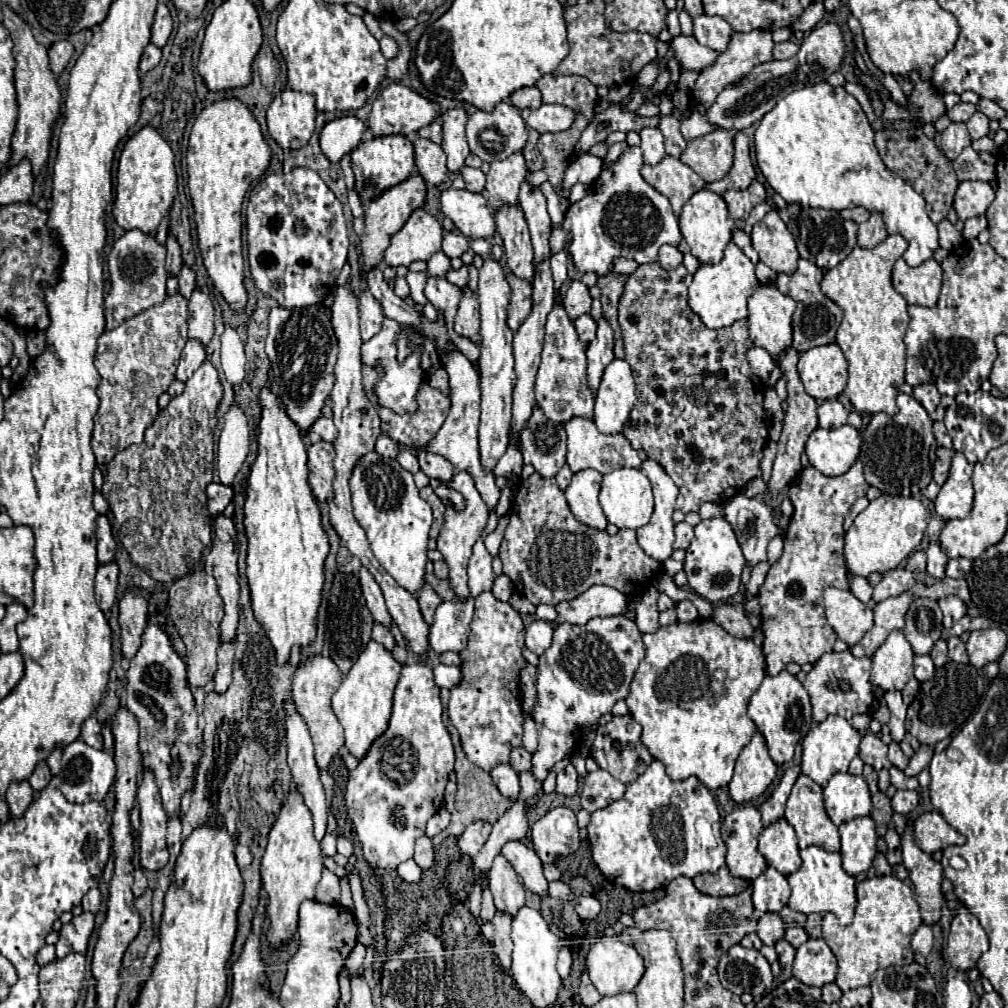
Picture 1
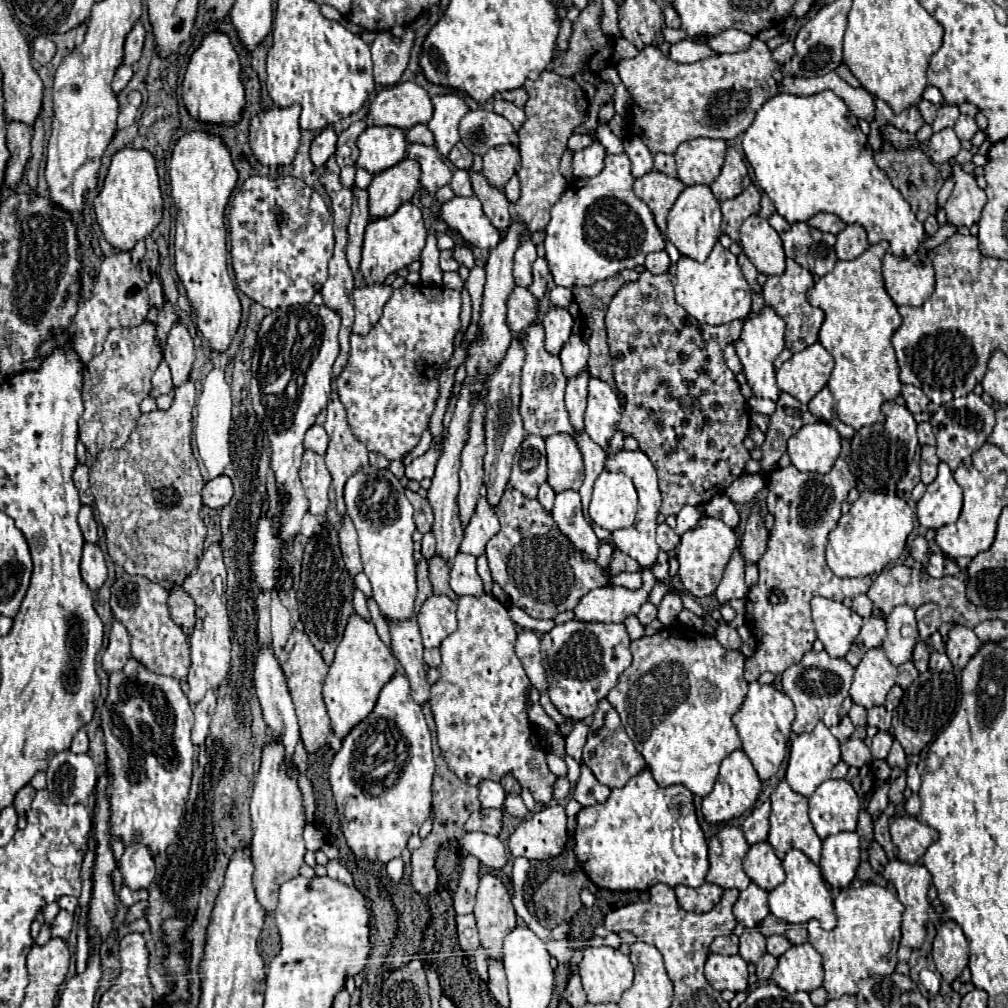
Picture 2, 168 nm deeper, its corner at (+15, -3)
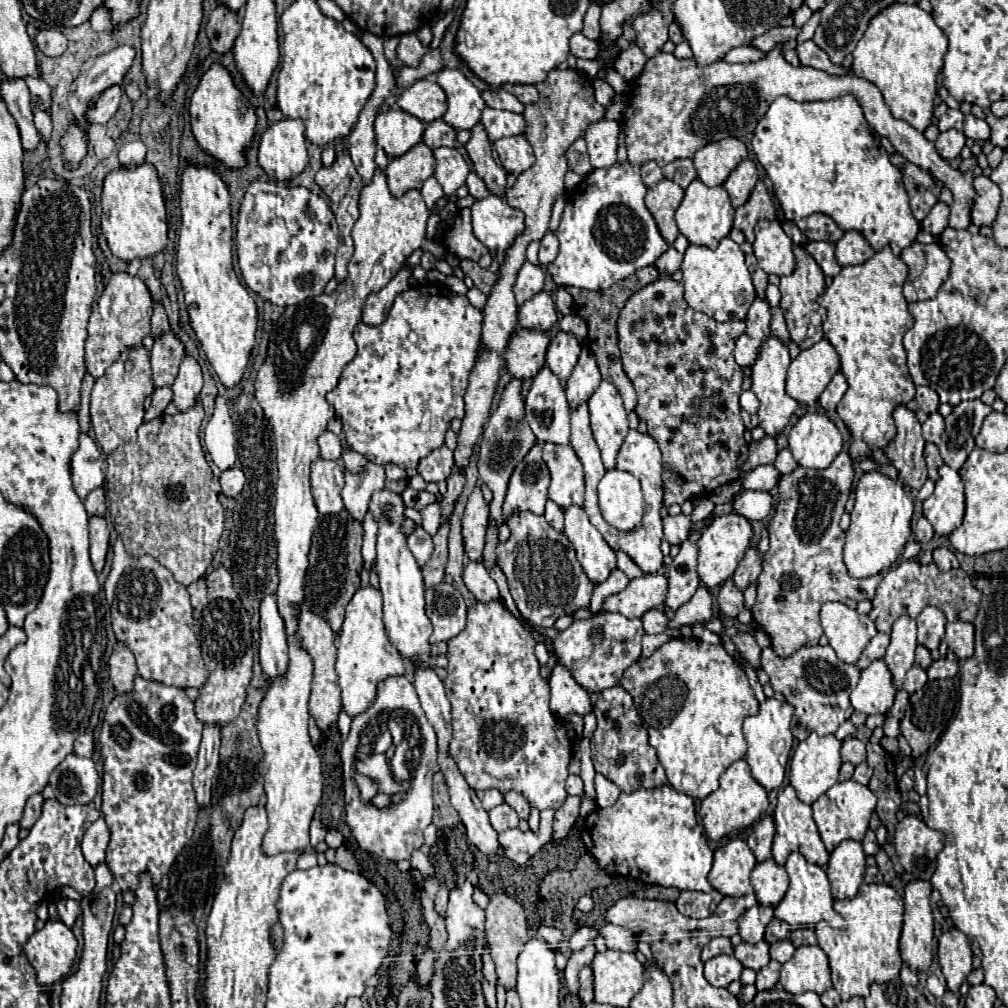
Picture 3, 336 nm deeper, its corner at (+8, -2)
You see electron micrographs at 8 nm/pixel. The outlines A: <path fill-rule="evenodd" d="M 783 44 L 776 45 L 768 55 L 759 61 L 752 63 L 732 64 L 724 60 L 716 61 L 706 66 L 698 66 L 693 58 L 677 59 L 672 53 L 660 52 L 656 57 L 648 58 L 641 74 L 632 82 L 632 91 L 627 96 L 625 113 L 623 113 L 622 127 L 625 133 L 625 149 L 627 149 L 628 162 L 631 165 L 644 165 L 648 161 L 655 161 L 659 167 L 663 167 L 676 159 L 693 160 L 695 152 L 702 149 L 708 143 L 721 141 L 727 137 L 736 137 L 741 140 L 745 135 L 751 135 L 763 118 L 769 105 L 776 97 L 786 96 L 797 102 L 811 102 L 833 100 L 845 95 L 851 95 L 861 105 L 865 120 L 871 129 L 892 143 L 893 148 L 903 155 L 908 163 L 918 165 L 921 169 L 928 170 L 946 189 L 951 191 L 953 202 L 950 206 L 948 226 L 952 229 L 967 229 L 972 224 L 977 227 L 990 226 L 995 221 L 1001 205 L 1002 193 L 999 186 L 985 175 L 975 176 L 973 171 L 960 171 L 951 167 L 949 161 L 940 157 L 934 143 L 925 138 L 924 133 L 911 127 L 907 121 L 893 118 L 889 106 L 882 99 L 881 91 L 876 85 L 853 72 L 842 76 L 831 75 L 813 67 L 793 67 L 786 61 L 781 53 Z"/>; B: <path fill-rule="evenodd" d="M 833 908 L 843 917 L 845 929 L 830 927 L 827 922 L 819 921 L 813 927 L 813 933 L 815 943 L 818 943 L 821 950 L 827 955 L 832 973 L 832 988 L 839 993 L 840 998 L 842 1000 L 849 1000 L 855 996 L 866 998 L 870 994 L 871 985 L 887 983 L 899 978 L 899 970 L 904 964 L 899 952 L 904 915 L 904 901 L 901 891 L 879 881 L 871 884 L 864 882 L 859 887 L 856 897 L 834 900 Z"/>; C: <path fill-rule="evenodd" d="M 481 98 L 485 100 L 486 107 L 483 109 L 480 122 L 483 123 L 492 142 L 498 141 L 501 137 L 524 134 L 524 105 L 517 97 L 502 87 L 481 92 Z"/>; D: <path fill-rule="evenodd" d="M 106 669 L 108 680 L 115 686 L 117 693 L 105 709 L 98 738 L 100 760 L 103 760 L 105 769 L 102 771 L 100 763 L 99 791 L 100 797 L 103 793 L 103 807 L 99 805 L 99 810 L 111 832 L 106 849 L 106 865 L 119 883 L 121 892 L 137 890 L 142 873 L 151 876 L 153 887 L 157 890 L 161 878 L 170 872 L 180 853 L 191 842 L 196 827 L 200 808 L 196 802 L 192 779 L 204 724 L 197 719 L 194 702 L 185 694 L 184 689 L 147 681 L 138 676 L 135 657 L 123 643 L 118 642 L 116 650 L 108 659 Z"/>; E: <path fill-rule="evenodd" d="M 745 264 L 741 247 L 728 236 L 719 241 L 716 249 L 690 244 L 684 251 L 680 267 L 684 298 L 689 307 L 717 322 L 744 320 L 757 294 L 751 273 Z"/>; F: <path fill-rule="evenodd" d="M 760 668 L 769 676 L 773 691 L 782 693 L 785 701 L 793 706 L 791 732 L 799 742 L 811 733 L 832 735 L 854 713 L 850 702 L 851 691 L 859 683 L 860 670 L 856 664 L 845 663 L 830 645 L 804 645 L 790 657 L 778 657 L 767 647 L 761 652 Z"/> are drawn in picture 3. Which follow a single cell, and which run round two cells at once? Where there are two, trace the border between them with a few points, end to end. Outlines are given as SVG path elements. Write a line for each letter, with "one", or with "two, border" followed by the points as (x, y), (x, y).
A: two, border (974, 177), (972, 185), (975, 196), (970, 211), (972, 223)
B: one
C: two, border (486, 106), (504, 109), (521, 113)
D: two, border (137, 675), (133, 680), (132, 688), (128, 692), (117, 694)
E: one
F: one

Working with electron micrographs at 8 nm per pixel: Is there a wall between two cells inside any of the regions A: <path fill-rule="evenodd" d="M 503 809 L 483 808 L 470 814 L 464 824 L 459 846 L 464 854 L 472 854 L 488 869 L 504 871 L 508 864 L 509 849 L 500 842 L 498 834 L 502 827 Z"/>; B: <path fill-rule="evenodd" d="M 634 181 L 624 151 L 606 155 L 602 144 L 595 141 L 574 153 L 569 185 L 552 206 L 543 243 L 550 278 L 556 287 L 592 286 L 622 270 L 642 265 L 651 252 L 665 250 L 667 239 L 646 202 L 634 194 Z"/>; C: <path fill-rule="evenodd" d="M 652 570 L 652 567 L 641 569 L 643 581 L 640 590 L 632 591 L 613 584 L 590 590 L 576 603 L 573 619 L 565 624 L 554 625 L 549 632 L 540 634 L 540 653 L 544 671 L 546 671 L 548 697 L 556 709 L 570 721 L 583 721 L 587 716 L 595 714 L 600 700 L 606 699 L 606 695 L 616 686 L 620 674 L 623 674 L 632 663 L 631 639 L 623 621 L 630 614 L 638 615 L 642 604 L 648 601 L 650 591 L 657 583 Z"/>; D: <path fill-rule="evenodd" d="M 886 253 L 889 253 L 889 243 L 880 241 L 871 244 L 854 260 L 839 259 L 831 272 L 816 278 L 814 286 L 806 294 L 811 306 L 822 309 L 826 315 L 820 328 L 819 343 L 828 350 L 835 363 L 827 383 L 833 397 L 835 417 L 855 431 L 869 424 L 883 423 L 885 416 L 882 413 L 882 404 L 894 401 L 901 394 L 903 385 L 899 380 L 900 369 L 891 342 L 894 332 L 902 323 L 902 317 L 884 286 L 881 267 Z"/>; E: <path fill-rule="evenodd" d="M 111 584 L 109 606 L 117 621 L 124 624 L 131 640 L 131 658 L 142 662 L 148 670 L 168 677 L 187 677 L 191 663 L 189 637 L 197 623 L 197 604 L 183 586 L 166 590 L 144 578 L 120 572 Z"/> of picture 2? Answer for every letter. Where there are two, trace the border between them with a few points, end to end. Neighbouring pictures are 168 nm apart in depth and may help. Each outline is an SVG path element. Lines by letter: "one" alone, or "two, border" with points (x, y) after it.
A: two, border (463, 833), (484, 831), (497, 836)
B: two, border (607, 155), (603, 159), (603, 166), (597, 174), (592, 177), (571, 179)
C: two, border (573, 619), (575, 618), (579, 621), (622, 623)
D: one
E: two, border (169, 590), (166, 598), (167, 611), (171, 619), (188, 637)

